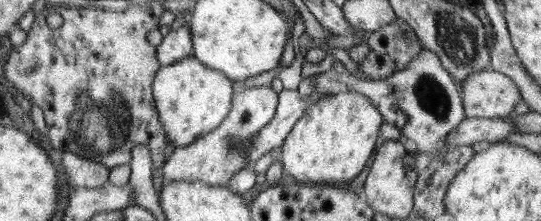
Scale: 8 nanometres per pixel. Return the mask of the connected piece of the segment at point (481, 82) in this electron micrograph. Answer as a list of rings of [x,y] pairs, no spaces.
[[[493,68],[475,71],[461,84],[463,112],[468,118],[501,118],[514,115],[522,94],[513,79]]]

